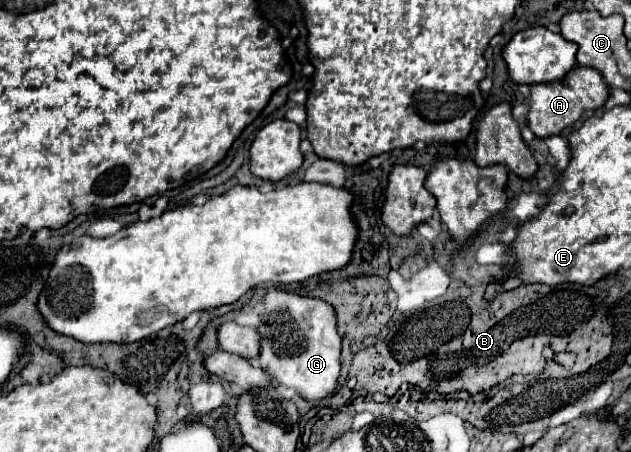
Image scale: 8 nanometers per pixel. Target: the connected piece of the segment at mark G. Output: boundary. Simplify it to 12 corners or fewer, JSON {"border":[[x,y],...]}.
{"border":[[274,287],[258,327],[260,367],[304,399],[342,369],[334,307]]}

